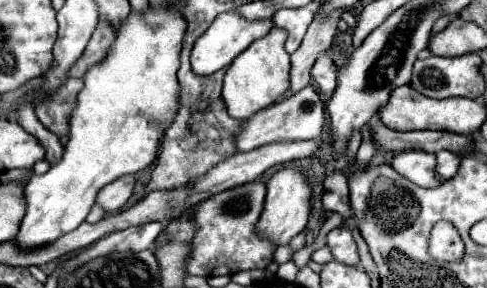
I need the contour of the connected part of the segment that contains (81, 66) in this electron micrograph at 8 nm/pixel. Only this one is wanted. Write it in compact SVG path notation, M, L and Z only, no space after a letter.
M99 21L95 33L91 35L87 49L83 51L83 55L79 57L79 61L71 67L71 71L67 75L69 77L83 77L91 65L101 63L107 57L113 39L115 39L115 31L111 29L111 25L107 21Z

